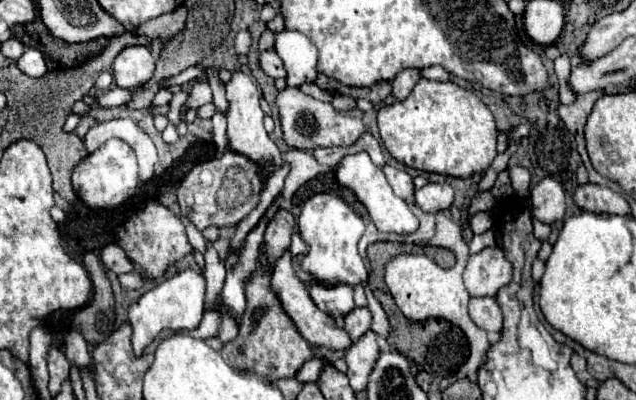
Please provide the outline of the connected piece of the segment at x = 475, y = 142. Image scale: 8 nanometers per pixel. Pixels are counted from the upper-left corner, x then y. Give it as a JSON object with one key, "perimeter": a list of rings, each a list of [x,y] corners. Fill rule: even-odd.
{"perimeter":[[[421,79],[407,99],[379,109],[379,133],[383,145],[399,163],[441,175],[471,177],[473,173],[483,173],[497,155],[495,149],[497,129],[491,111],[485,107],[485,103],[479,97],[475,97],[471,91],[451,81],[441,83],[441,81]]]}

